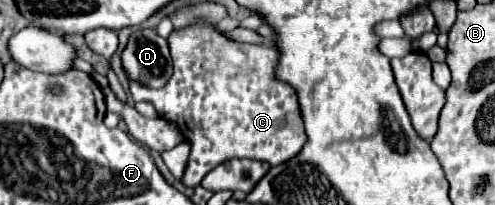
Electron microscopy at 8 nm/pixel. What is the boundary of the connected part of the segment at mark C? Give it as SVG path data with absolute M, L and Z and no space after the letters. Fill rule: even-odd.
M196 22L190 26L184 26L180 30L172 30L168 36L172 62L174 62L174 74L170 82L164 88L148 88L136 80L132 80L128 74L128 86L134 102L148 100L156 106L158 116L164 120L176 122L182 130L184 138L190 142L192 152L188 160L188 168L184 172L182 182L190 188L198 186L200 180L218 164L232 160L232 158L256 158L270 162L270 166L278 166L290 158L294 158L306 144L308 136L304 132L304 120L300 114L298 94L292 86L286 82L280 82L276 78L276 66L280 60L280 52L270 46L262 44L246 44L236 42L228 38L224 32L220 32L212 22Z

